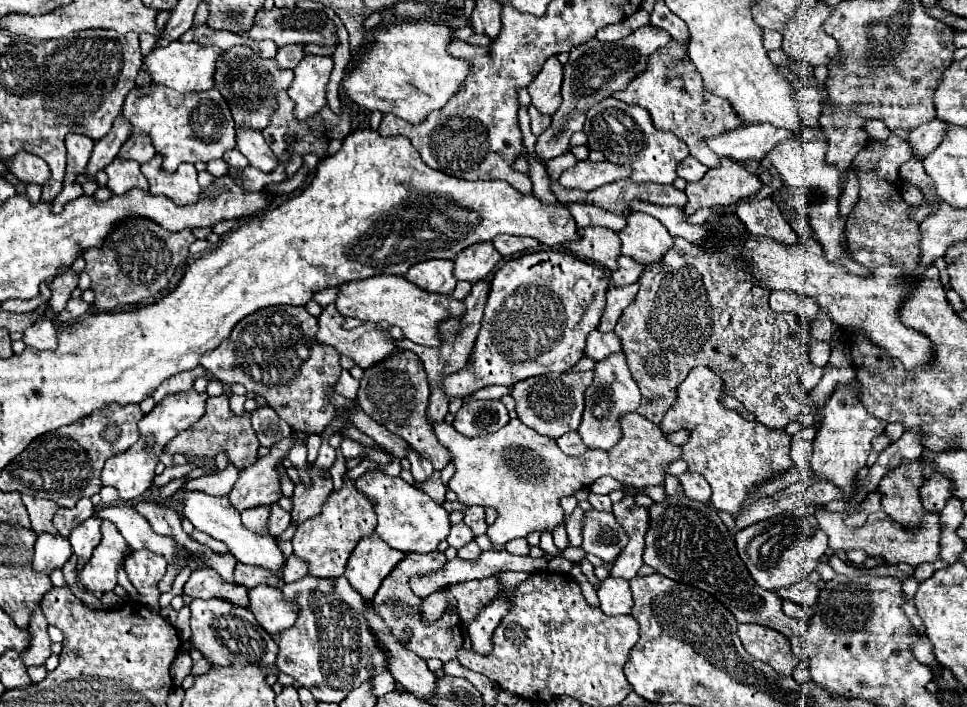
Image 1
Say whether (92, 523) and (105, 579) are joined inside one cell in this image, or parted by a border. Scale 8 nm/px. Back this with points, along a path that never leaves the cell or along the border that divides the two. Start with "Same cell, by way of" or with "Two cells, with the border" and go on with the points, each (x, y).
Two cells, with the border (84, 588), (81, 571), (83, 570), (83, 565), (86, 565), (87, 561), (92, 557), (94, 548), (100, 543), (101, 520)

